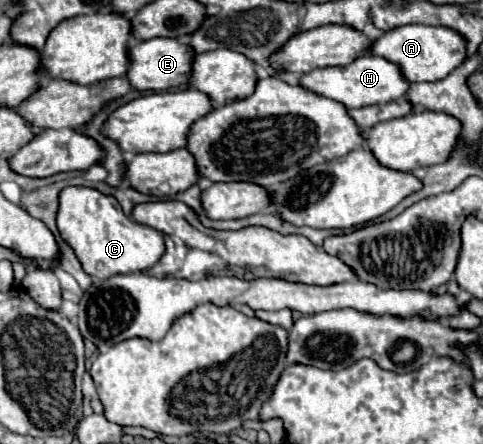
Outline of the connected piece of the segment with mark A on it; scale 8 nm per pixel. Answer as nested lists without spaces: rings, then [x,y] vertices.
[[[402,25],[374,39],[370,53],[396,63],[406,81],[440,81],[466,59],[466,41],[448,27]]]

